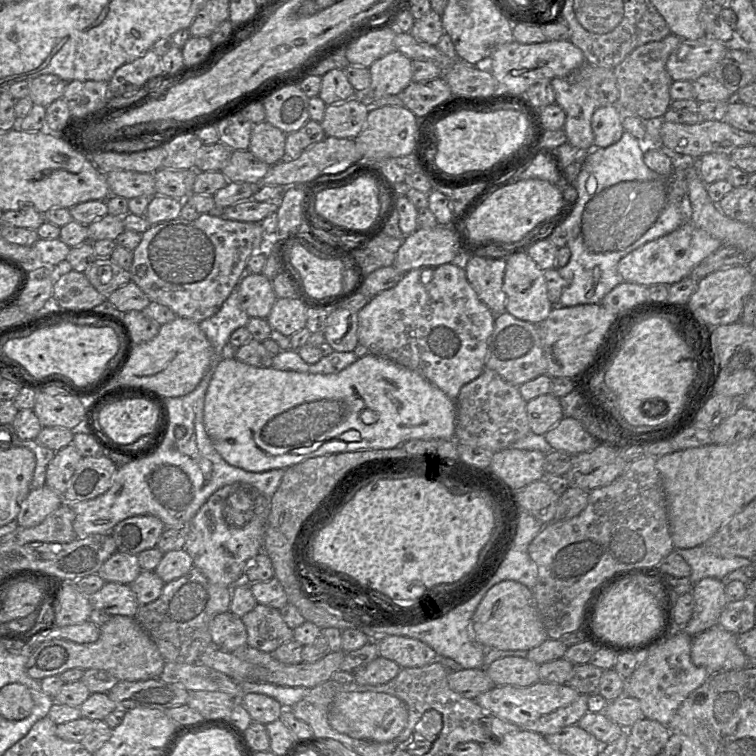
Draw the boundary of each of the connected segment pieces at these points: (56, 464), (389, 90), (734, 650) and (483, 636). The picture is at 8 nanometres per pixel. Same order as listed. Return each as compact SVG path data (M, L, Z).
M72 444L57 451L46 470L46 485L63 496L82 458Z
M399 51L381 57L368 69L370 86L365 93L356 95L366 103L383 96L401 94L412 82L412 60Z
M719 625L693 637L691 659L696 666L704 667L711 673L749 666L747 657L738 645L737 635Z
M503 580L488 590L473 615L472 633L485 649L529 651L548 639L532 589L513 580Z

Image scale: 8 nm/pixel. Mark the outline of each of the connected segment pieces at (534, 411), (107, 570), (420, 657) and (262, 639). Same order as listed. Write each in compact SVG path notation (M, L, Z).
M552 393L528 401L526 413L530 429L537 435L545 435L564 417L560 399Z
M117 551L103 563L97 574L105 582L129 585L141 571L137 555Z
M389 635L375 642L377 642L379 656L396 662L401 668L422 667L437 660L434 649L418 639Z
M257 603L242 621L247 631L247 644L272 653L283 643L294 639L292 628L283 620L279 609Z

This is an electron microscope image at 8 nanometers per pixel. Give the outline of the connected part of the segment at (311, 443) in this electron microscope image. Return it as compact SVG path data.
M368 353L335 374L312 374L273 367L257 368L236 358L216 359L216 367L205 394L203 421L207 435L215 450L230 465L249 472L264 472L286 469L309 458L358 450L380 450L395 448L413 439L454 439L455 399L449 398L423 375L382 356Z

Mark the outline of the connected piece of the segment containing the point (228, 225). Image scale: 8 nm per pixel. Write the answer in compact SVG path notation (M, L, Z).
M202 213L195 220L177 217L150 227L141 234L140 244L133 250L130 268L131 281L151 300L172 309L178 317L195 322L214 315L228 298L243 275L248 259L257 251L264 251L268 237L260 223L241 222Z

